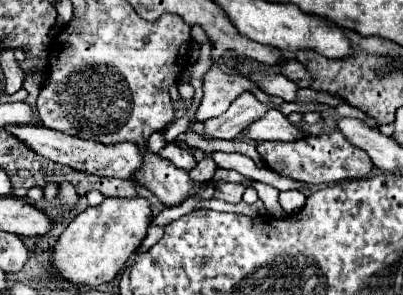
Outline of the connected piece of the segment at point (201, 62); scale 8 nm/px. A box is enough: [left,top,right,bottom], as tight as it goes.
[189,43,213,107]

